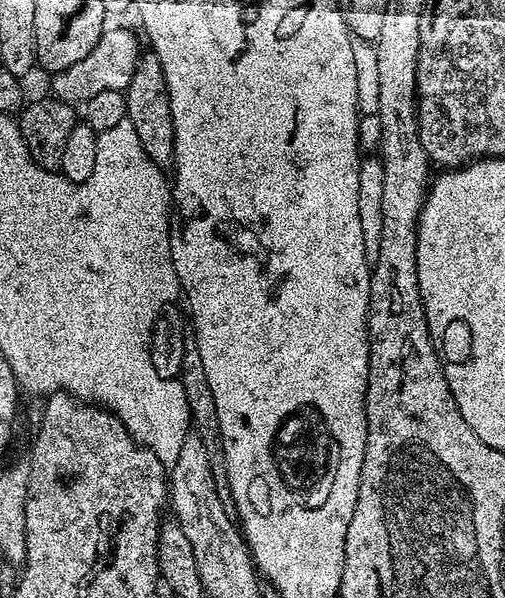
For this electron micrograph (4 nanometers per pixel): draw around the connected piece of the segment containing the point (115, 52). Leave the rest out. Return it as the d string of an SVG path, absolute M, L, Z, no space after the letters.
M106 27L99 42L95 42L95 50L91 50L91 54L87 54L87 58L75 62L75 66L67 66L67 70L58 72L52 77L52 95L63 101L64 104L81 106L91 98L95 98L95 94L99 94L102 90L124 92L135 74L142 55L141 44L131 29Z

